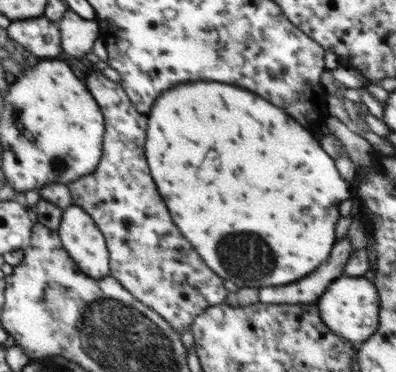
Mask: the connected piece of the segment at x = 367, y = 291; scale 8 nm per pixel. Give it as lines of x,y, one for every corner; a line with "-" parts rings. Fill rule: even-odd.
343,273
341,278
336,278
326,288
326,291
318,298
316,305
327,329
359,345
379,328
379,297
376,286
364,276
347,276

